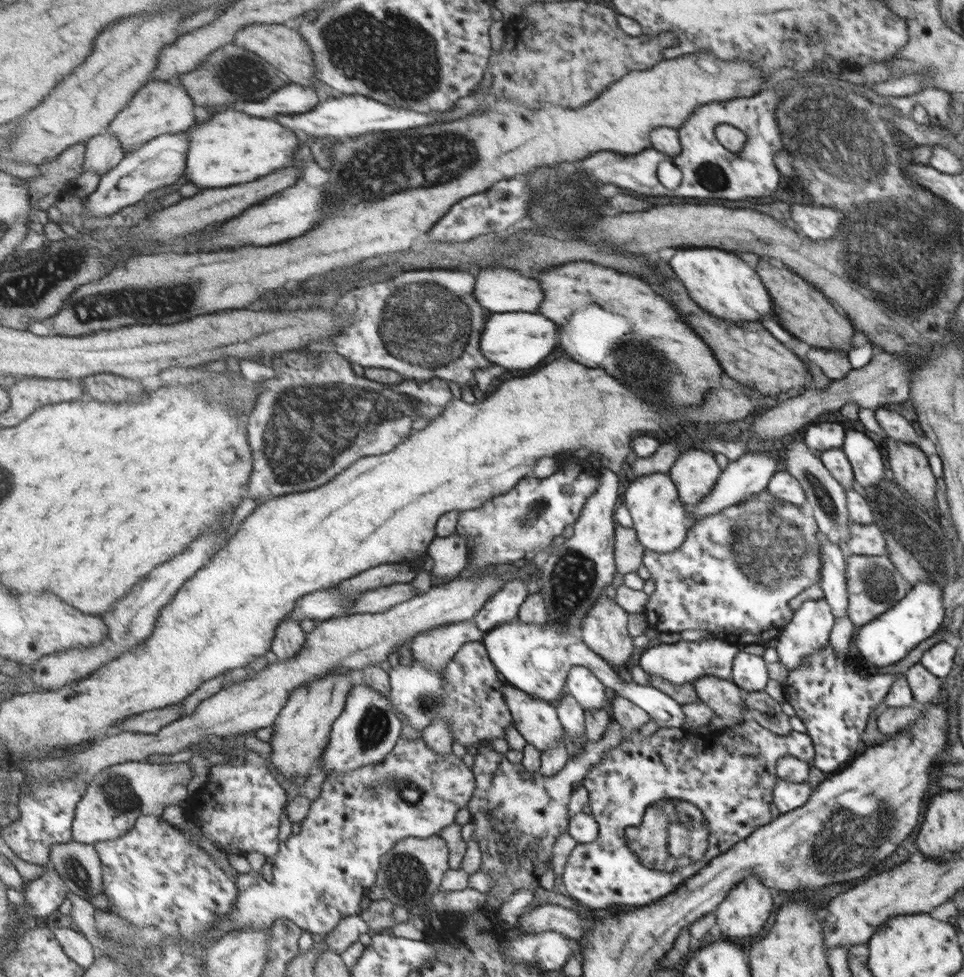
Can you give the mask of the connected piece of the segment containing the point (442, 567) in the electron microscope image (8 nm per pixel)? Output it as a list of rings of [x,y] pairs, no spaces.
[[[462,534],[437,536],[427,552],[434,561],[431,575],[437,583],[451,581],[465,573],[468,566],[468,542]]]

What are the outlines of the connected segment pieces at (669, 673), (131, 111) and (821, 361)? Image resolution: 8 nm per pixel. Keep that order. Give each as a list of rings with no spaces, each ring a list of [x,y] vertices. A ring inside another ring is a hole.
[[[701,639],[700,641],[677,641],[674,643],[659,643],[646,649],[639,657],[638,665],[647,676],[657,675],[673,684],[692,683],[703,675],[711,675],[720,679],[730,680],[730,670],[734,654],[739,646],[730,645],[717,639]]]
[[[178,79],[155,81],[151,80],[140,88],[106,130],[117,135],[127,153],[133,152],[137,146],[157,138],[163,134],[177,134],[189,131],[200,118],[200,109],[194,103],[193,97]]]
[[[809,348],[809,352],[805,354],[809,363],[821,369],[831,382],[846,377],[853,366],[846,357],[846,352],[837,352],[837,350],[827,350],[823,348]]]

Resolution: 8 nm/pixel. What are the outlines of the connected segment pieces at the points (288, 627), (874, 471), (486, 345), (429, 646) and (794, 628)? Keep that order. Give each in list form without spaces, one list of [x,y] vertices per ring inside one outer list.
[[[287,618],[279,626],[272,644],[272,652],[280,660],[291,660],[305,645],[307,635],[301,630],[299,620]]]
[[[845,431],[842,447],[854,480],[864,489],[879,486],[883,482],[883,464],[877,446],[861,431]]]
[[[504,312],[493,313],[486,330],[480,335],[481,351],[483,355],[507,370],[529,370],[541,364],[551,352],[561,351],[561,339],[557,336],[557,324],[541,313],[532,312]]]
[[[475,619],[447,625],[414,638],[410,644],[411,655],[444,672],[450,660],[458,654],[459,649],[468,642],[481,641],[485,632],[478,628]]]
[[[824,597],[814,600],[808,599],[801,603],[801,606],[793,613],[793,618],[786,625],[781,635],[777,637],[777,644],[774,647],[779,662],[788,672],[799,666],[807,655],[827,644],[834,619]]]

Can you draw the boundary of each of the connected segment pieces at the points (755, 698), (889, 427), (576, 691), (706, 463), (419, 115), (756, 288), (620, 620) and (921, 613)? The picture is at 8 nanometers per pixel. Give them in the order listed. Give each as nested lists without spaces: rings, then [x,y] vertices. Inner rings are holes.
[[[764,691],[749,692],[745,697],[745,710],[759,726],[766,728],[777,736],[790,734],[788,718],[779,707],[779,703],[771,699]]]
[[[885,407],[873,411],[875,420],[887,437],[899,442],[911,443],[927,453],[927,456],[935,454],[932,442],[925,435],[915,433],[915,430],[895,411],[891,412]]]
[[[574,666],[570,670],[566,690],[575,697],[583,711],[603,708],[601,704],[605,700],[604,686],[584,666]]]
[[[702,447],[681,448],[666,473],[680,501],[693,508],[713,492],[721,471],[714,455]]]
[[[345,95],[342,98],[330,98],[320,103],[309,112],[287,114],[276,114],[275,119],[281,121],[283,125],[290,128],[297,135],[305,134],[309,136],[333,136],[335,138],[355,137],[361,134],[371,134],[372,132],[387,132],[413,130],[420,126],[431,125],[440,121],[439,113],[449,113],[450,110],[431,112],[417,112],[413,108],[401,108],[400,106],[383,104],[383,101],[373,100],[371,97],[363,95]]]
[[[686,246],[675,249],[668,265],[673,274],[682,281],[691,298],[697,301],[699,306],[703,304],[708,313],[732,323],[759,320],[761,316],[772,316],[775,320],[776,317],[771,314],[773,301],[767,288],[761,286],[757,271],[739,259],[736,253],[715,247]]]
[[[604,594],[595,602],[582,620],[580,639],[611,668],[623,666],[634,647],[626,630],[629,614]]]
[[[929,579],[918,580],[910,586],[907,595],[899,599],[891,607],[891,612],[882,612],[883,616],[876,616],[871,624],[864,624],[854,634],[855,646],[859,652],[857,660],[864,666],[889,666],[899,662],[911,648],[915,648],[922,640],[929,638],[941,626],[943,620],[943,604],[941,604],[941,590],[937,584]]]

